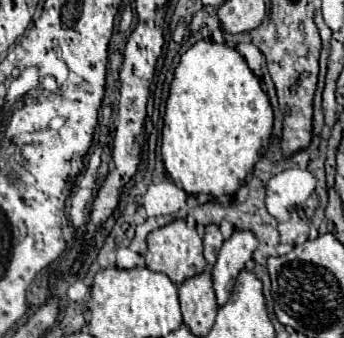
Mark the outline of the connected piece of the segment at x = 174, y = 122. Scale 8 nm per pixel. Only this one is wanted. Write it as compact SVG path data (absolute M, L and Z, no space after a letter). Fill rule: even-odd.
M197 41L183 55L173 73L163 117L161 157L171 181L191 195L235 195L253 165L265 155L273 129L273 111L259 77L249 69L243 55L227 43Z

